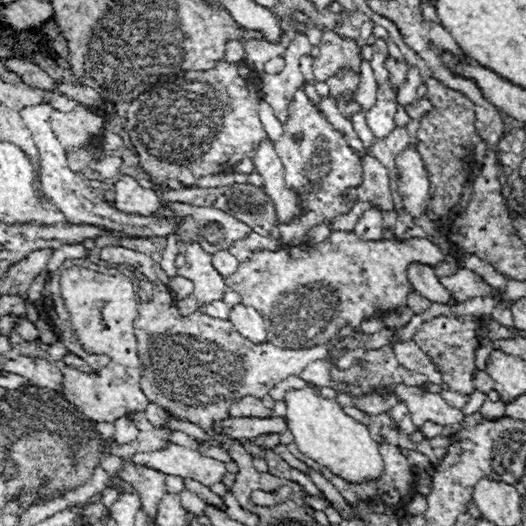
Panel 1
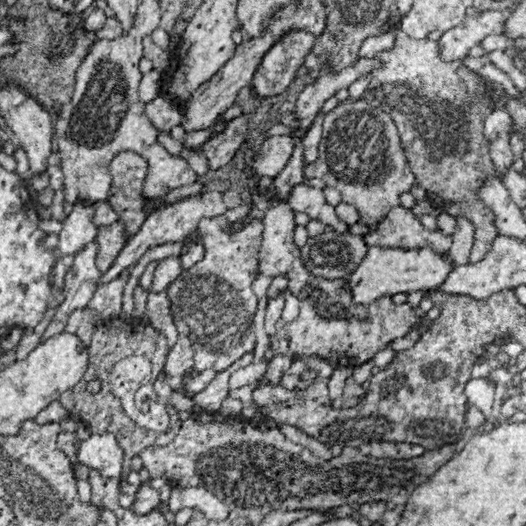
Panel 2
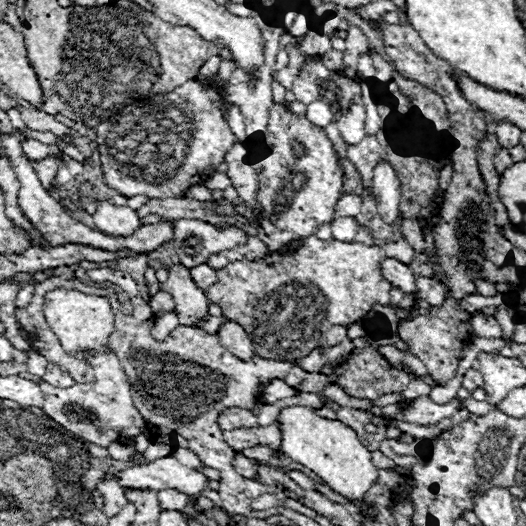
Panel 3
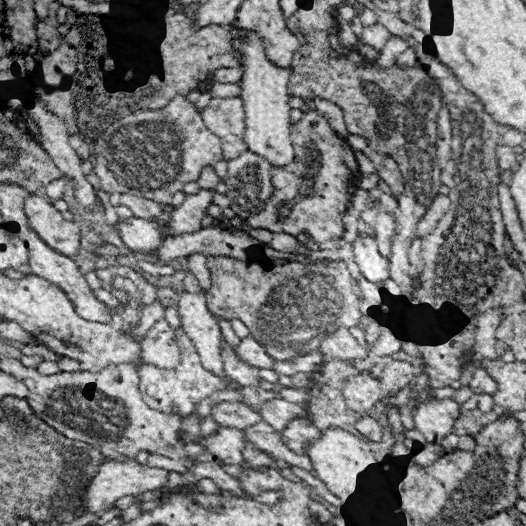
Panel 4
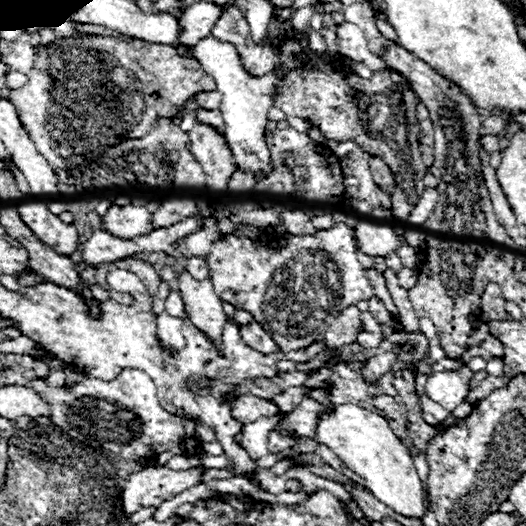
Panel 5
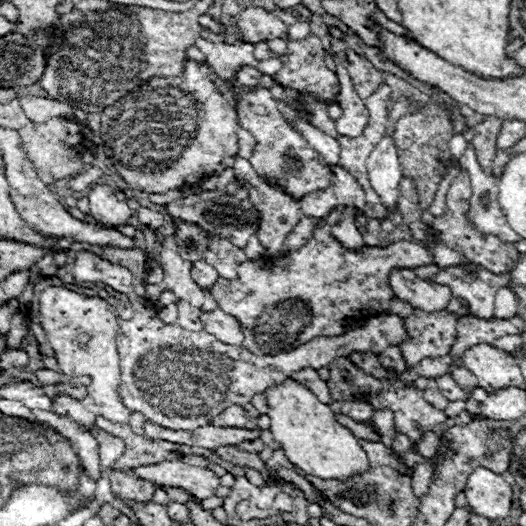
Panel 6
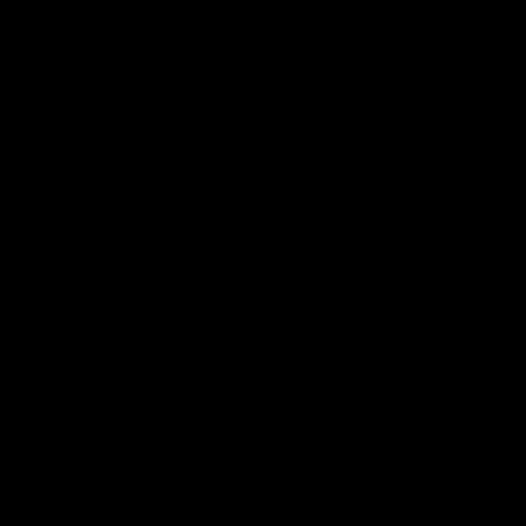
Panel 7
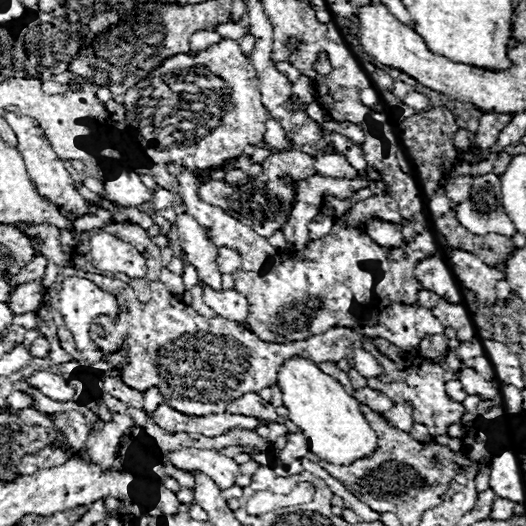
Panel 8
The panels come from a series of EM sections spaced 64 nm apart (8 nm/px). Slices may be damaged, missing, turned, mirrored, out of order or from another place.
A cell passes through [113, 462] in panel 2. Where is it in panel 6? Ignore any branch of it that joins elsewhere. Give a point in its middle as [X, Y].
[409, 406]

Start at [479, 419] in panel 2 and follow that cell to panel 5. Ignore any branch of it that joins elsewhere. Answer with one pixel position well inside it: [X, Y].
[353, 46]

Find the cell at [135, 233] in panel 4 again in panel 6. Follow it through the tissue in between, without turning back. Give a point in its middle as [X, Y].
[104, 205]

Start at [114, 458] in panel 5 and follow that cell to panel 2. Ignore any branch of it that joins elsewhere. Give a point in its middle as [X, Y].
[48, 76]

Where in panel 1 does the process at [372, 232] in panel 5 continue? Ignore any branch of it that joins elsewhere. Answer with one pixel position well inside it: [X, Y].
[422, 277]

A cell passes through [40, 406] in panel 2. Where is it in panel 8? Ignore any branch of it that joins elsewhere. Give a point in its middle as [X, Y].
[333, 422]

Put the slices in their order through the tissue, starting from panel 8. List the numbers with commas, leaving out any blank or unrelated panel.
8, 6, 1, 3, 5, 4, 2

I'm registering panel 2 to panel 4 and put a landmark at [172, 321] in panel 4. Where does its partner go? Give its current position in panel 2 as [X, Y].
[197, 183]

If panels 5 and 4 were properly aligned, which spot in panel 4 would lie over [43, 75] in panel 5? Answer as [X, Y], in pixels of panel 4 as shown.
[67, 43]

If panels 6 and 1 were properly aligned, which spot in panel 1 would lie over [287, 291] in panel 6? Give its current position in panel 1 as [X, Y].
[307, 284]

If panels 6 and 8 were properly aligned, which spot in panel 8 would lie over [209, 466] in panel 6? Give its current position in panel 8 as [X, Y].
[227, 454]

